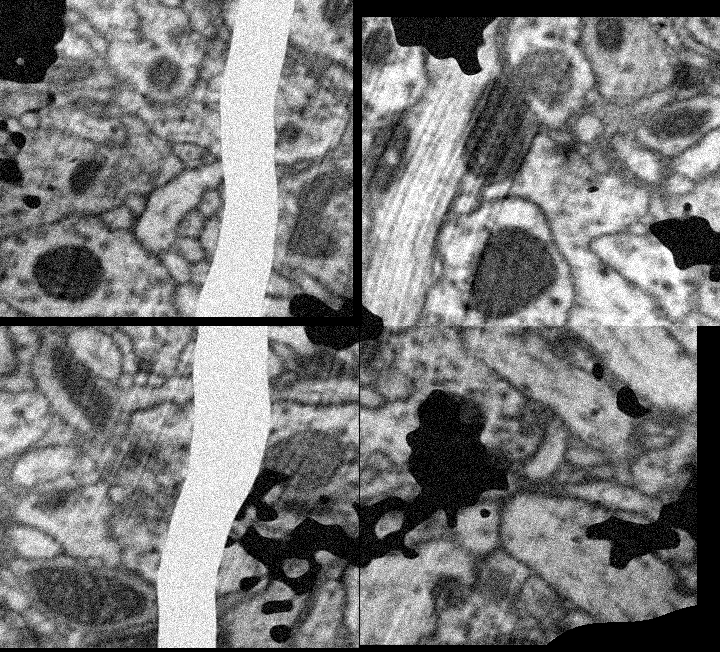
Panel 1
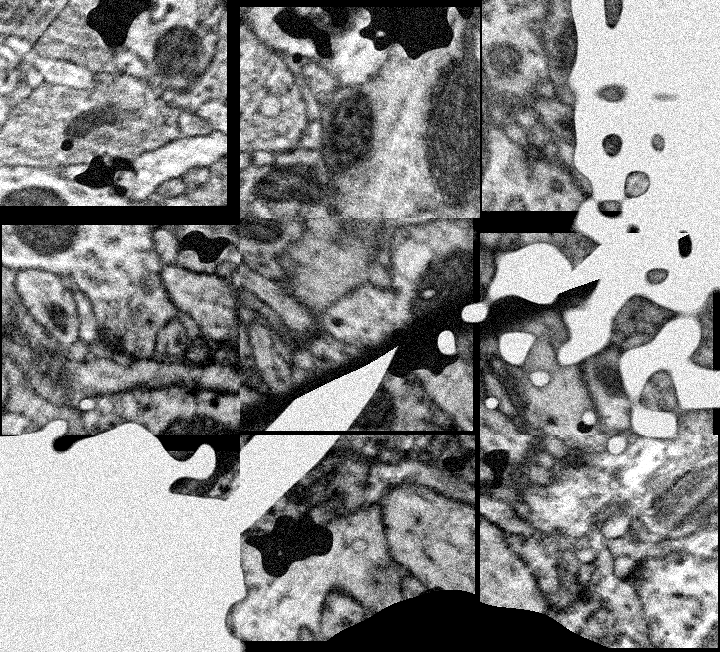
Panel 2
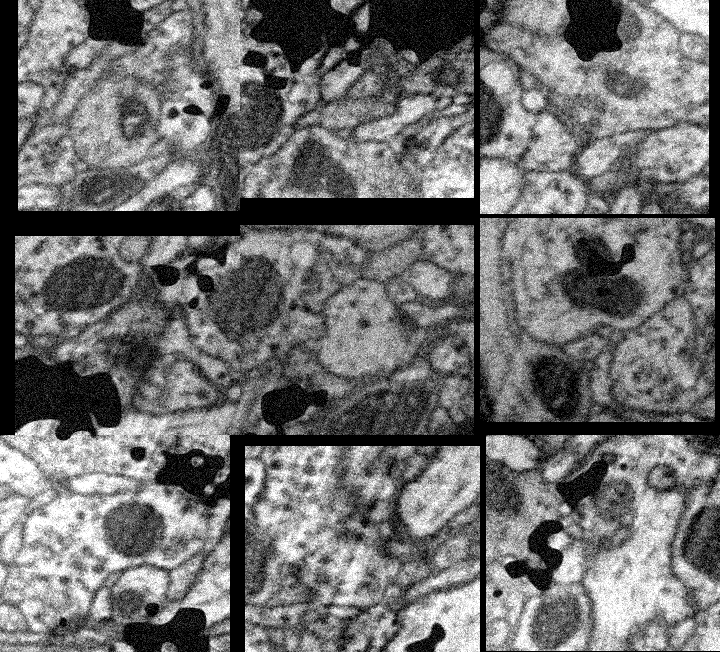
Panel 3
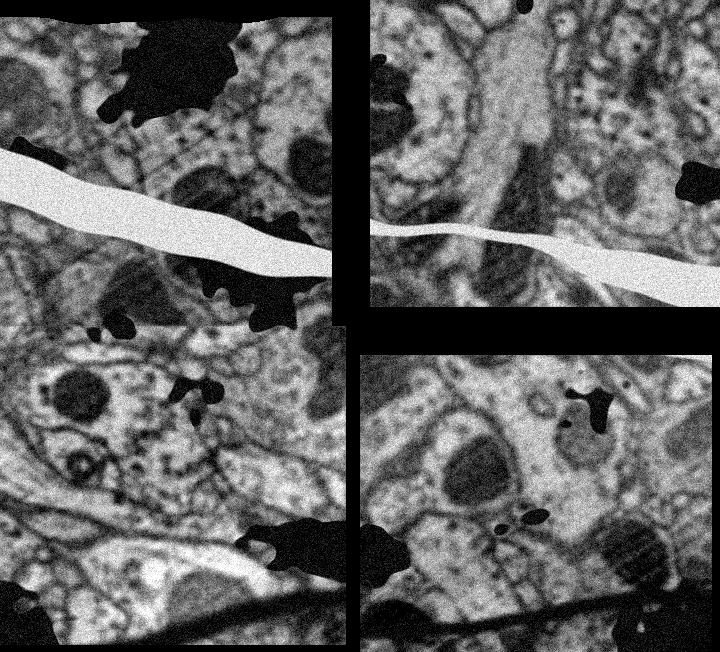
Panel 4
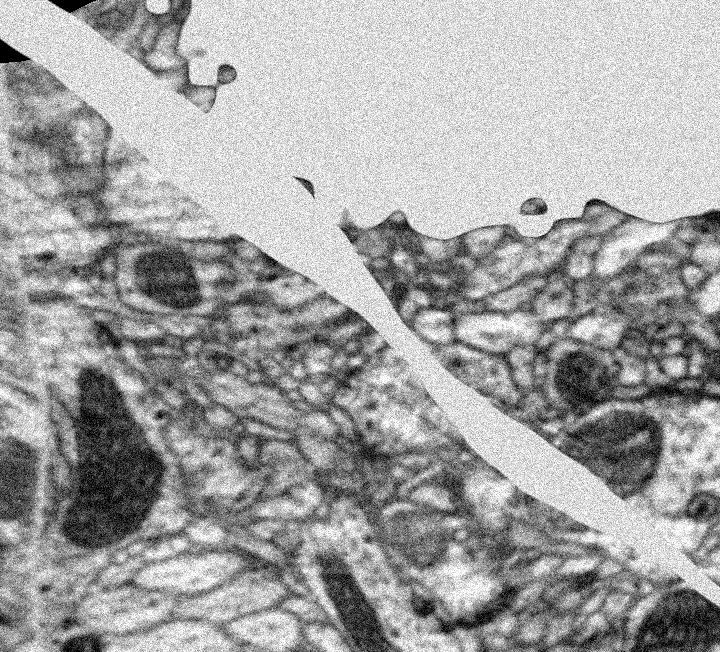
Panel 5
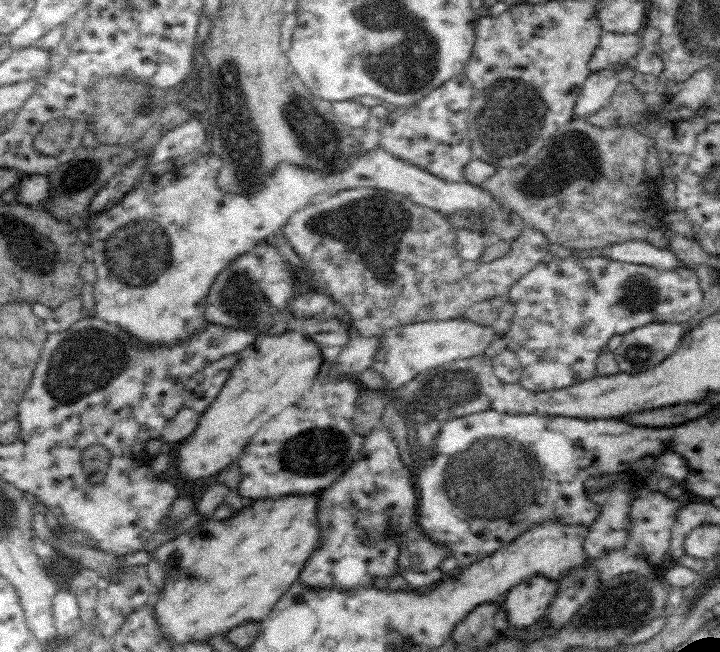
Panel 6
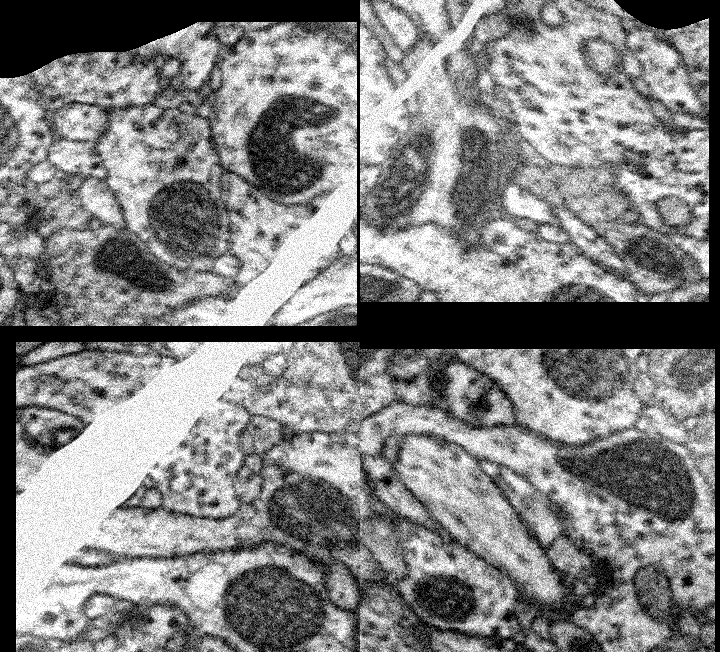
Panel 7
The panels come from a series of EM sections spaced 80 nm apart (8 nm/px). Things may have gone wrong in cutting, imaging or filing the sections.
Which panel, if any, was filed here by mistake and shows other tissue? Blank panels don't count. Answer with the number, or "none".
5

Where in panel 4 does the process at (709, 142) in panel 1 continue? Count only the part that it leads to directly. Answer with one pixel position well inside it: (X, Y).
(687, 380)

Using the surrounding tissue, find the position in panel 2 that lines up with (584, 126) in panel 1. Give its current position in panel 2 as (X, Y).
(541, 130)

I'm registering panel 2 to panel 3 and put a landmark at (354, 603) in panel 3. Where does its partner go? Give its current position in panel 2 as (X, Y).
(559, 529)

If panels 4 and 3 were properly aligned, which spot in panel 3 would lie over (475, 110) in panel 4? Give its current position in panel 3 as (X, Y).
(504, 268)

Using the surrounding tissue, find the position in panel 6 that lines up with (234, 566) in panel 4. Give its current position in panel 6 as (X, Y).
(473, 427)

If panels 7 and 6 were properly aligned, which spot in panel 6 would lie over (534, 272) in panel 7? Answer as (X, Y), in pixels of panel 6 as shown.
(182, 205)

